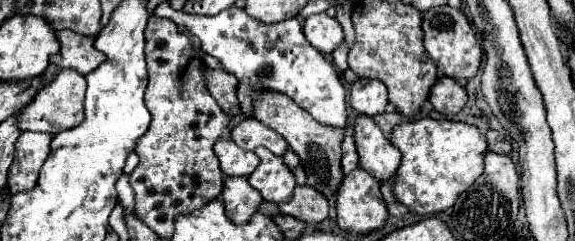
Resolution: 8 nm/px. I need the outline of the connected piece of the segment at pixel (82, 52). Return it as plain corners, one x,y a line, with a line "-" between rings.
59,30
57,40
61,44
59,54
55,54
53,64
61,68
75,68
81,74
95,70
105,58
95,50
95,38
83,38
83,34
75,34
71,30

